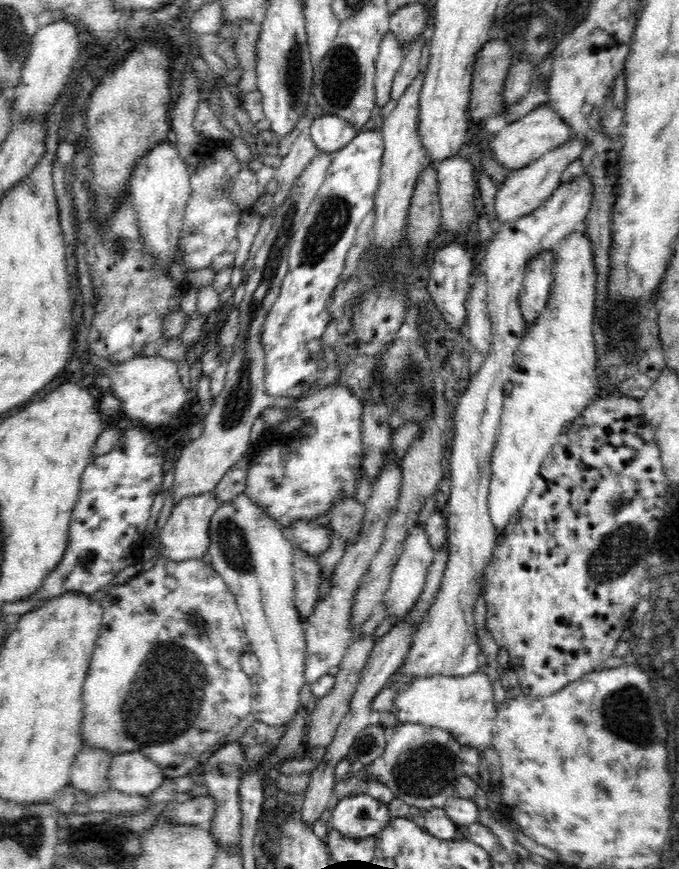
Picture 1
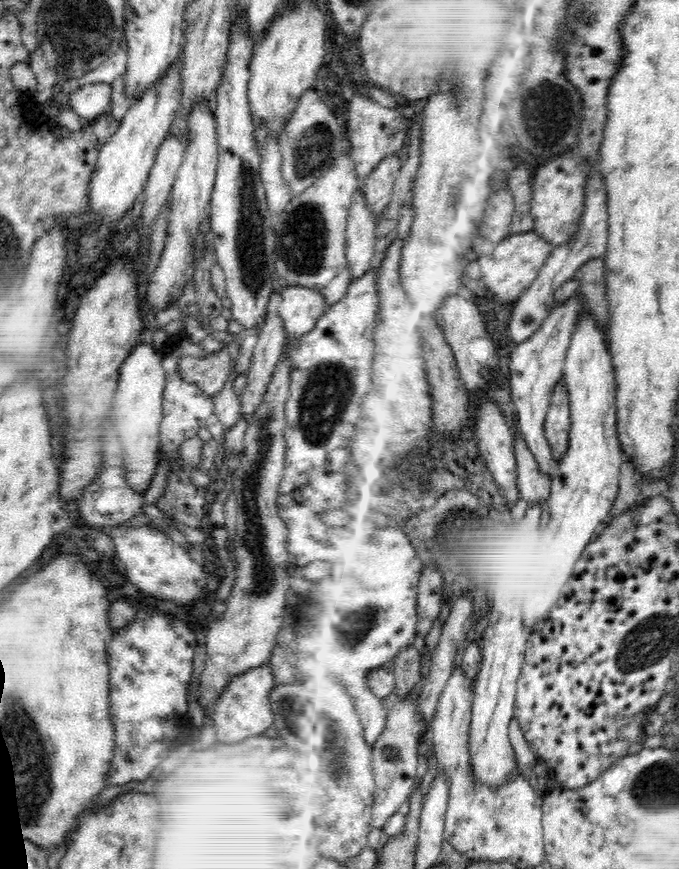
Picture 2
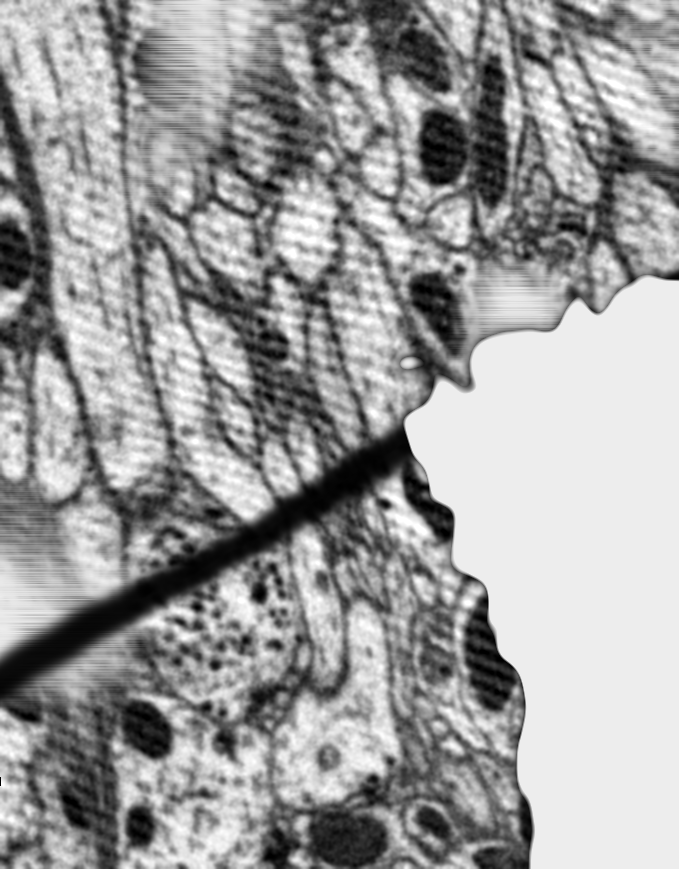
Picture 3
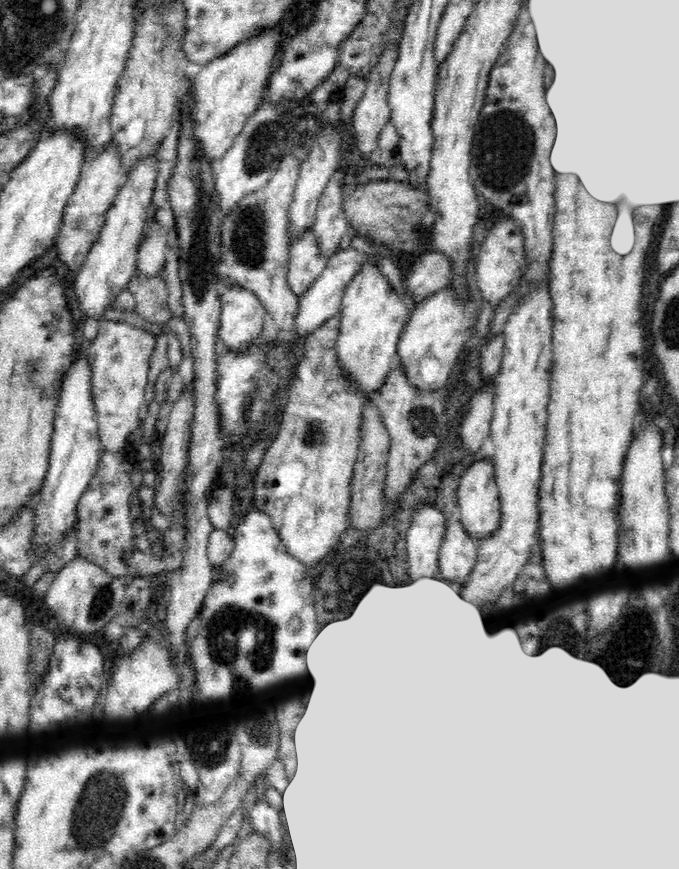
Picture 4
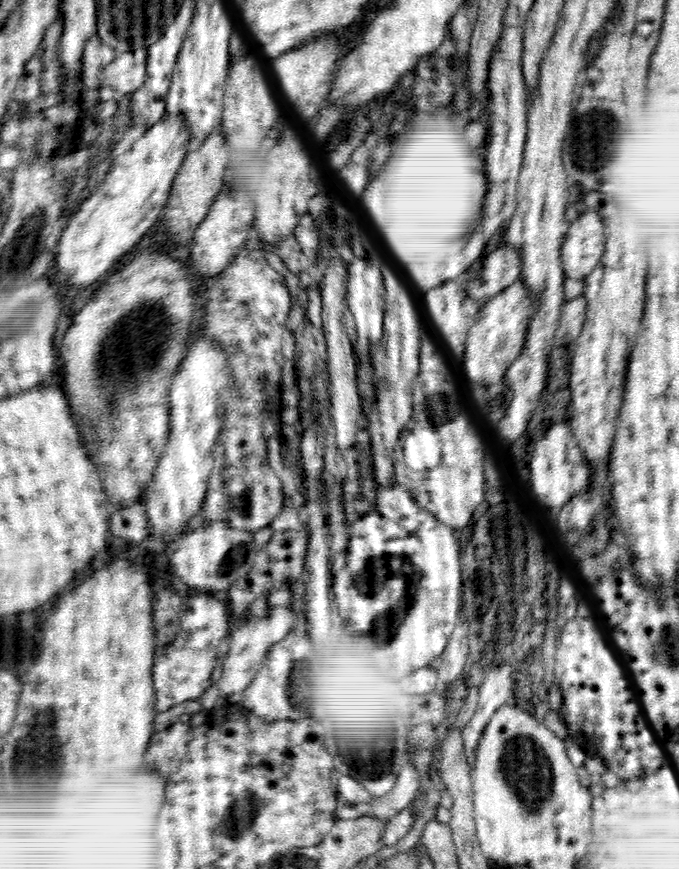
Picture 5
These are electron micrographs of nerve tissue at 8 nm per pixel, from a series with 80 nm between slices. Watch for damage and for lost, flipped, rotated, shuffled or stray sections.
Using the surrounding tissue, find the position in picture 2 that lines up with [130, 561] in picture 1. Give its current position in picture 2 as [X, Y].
[181, 743]

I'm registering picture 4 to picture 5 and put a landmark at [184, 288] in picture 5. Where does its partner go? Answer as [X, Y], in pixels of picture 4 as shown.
[66, 343]

